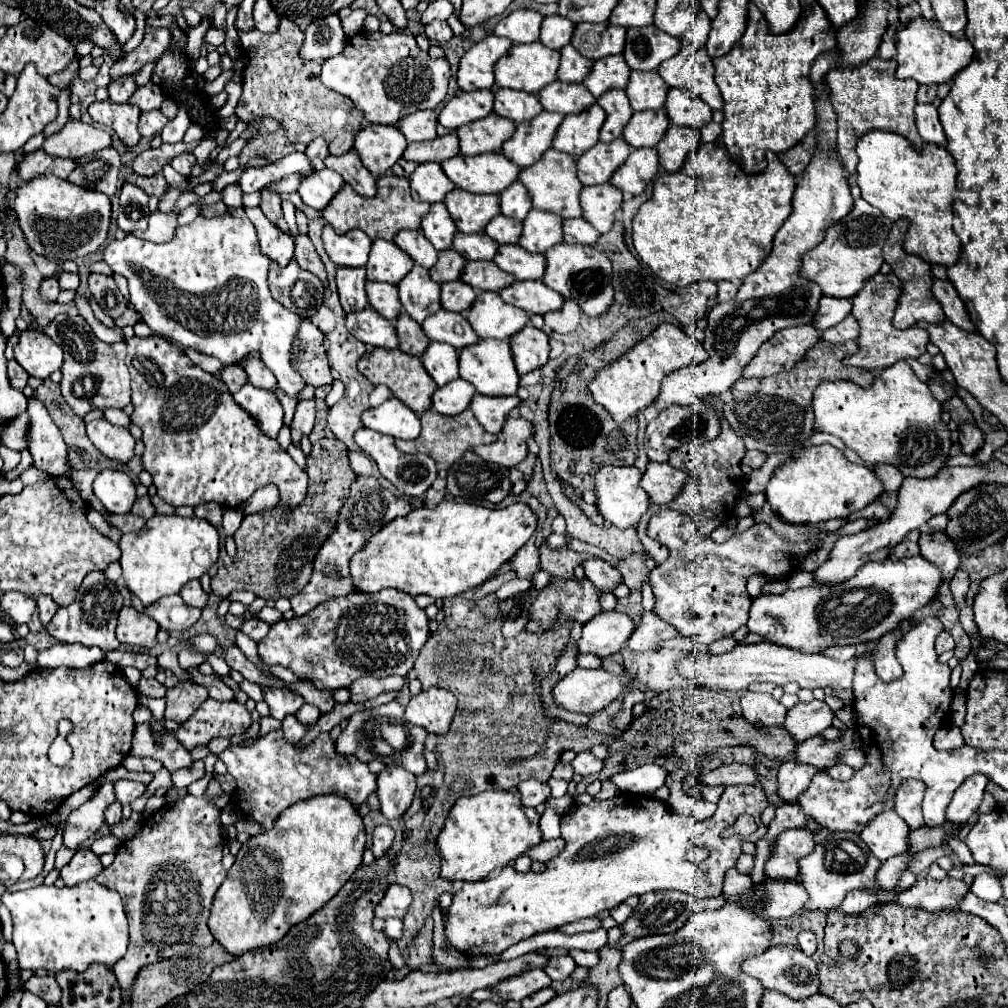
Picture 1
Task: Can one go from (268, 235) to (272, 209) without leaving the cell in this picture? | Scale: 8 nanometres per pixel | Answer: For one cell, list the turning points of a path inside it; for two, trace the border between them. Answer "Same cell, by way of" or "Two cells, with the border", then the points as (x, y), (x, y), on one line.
Two cells, with the border (259, 207), (269, 219), (269, 222), (272, 222), (283, 232), (289, 232)

